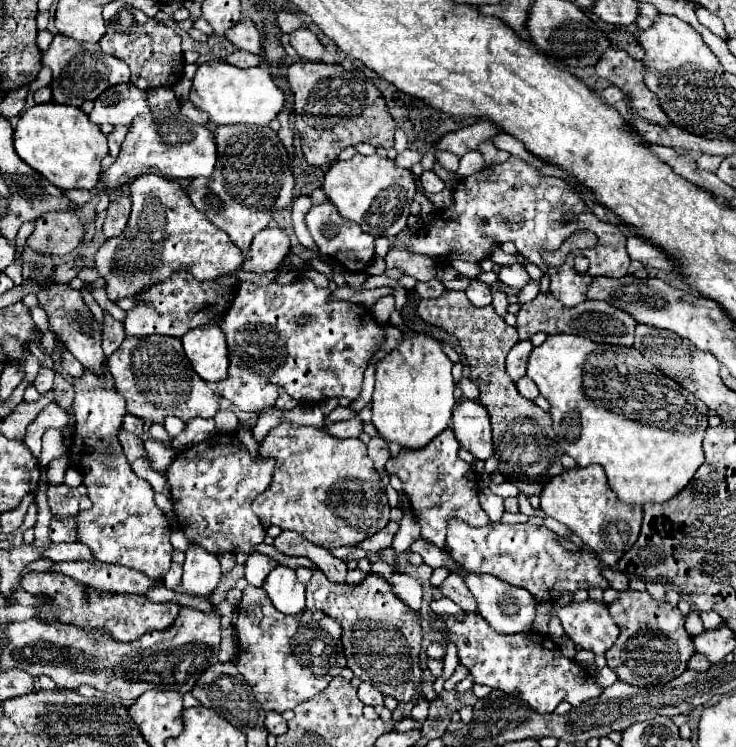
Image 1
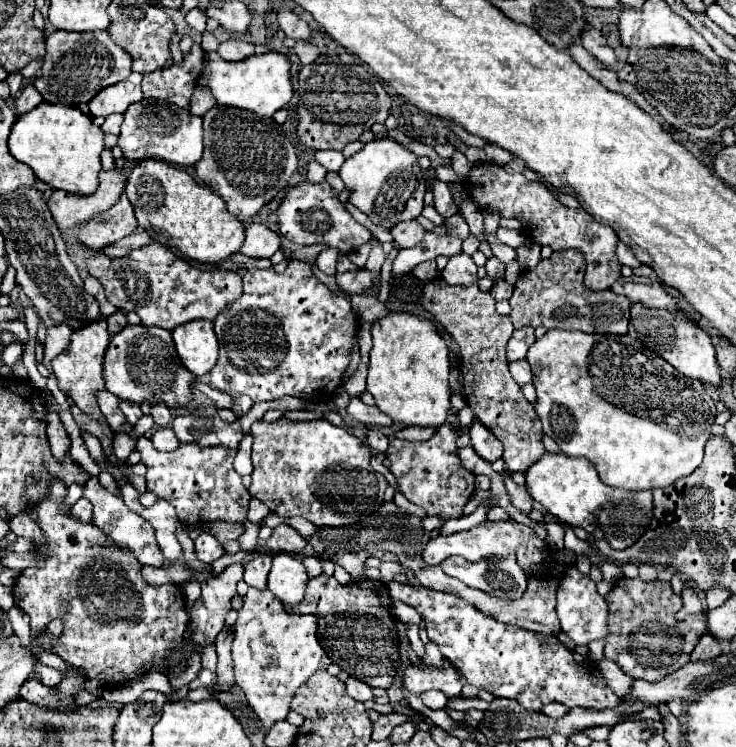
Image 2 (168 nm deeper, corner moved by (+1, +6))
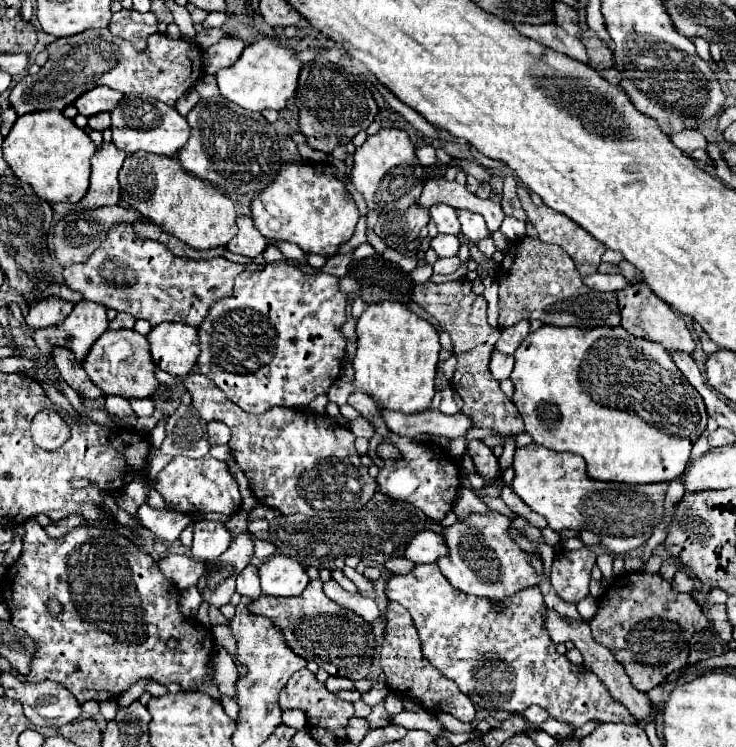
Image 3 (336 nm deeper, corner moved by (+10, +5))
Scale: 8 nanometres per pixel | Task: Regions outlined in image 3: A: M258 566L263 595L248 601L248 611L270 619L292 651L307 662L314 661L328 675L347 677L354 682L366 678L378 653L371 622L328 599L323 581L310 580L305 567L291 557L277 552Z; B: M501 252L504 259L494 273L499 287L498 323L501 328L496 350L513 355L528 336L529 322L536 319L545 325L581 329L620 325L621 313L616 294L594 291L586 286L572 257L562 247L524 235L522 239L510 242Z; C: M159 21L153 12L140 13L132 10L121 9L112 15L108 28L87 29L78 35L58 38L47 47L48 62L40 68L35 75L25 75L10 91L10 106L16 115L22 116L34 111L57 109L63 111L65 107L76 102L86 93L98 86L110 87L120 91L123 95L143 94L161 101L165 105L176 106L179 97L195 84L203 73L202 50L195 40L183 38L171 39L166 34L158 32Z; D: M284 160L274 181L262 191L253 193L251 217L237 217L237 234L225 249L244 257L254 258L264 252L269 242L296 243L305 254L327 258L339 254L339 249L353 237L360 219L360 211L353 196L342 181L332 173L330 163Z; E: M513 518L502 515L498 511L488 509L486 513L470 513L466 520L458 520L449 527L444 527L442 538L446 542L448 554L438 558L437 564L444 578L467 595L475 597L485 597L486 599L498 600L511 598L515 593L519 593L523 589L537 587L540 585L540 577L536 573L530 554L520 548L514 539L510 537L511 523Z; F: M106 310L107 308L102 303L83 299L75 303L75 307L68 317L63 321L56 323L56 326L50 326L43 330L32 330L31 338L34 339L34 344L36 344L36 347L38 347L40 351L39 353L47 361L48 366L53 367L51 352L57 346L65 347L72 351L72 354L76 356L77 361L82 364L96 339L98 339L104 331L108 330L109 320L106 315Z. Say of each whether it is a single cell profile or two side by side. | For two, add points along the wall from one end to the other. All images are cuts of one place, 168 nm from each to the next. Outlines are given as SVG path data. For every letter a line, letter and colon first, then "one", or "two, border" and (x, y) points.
A: two, border (310, 580), (302, 592), (293, 596), (263, 595)
B: two, border (528, 322), (523, 319), (514, 322), (510, 326), (501, 328)
C: two, border (106, 28), (113, 34), (125, 38), (138, 50), (142, 50), (148, 38), (157, 32)
D: two, border (251, 217), (255, 228), (268, 242)
E: one
F: one

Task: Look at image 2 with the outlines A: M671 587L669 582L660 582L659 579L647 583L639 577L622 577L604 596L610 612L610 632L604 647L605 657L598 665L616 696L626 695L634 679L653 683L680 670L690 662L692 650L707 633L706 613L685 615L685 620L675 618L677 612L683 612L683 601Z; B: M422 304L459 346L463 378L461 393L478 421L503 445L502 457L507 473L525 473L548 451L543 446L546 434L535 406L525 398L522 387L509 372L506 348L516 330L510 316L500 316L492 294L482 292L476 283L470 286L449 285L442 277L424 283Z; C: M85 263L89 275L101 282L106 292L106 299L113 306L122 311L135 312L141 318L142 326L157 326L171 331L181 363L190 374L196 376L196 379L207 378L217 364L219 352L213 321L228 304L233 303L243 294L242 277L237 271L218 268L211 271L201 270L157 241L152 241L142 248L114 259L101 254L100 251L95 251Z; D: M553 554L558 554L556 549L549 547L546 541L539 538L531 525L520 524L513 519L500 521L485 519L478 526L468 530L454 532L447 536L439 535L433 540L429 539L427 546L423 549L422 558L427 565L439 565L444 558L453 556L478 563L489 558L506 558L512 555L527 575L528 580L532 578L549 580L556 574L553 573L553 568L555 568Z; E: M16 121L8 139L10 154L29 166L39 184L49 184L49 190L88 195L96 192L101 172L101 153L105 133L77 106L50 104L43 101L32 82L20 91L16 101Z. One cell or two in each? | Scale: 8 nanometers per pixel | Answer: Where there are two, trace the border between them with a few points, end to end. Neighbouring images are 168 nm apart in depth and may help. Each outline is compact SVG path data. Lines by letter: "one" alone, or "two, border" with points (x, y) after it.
A: two, border (604, 658), (614, 661), (633, 679)
B: one
C: two, border (212, 321), (203, 318), (193, 319), (177, 325), (171, 331)
D: one
E: two, border (44, 101), (30, 109), (17, 116)

